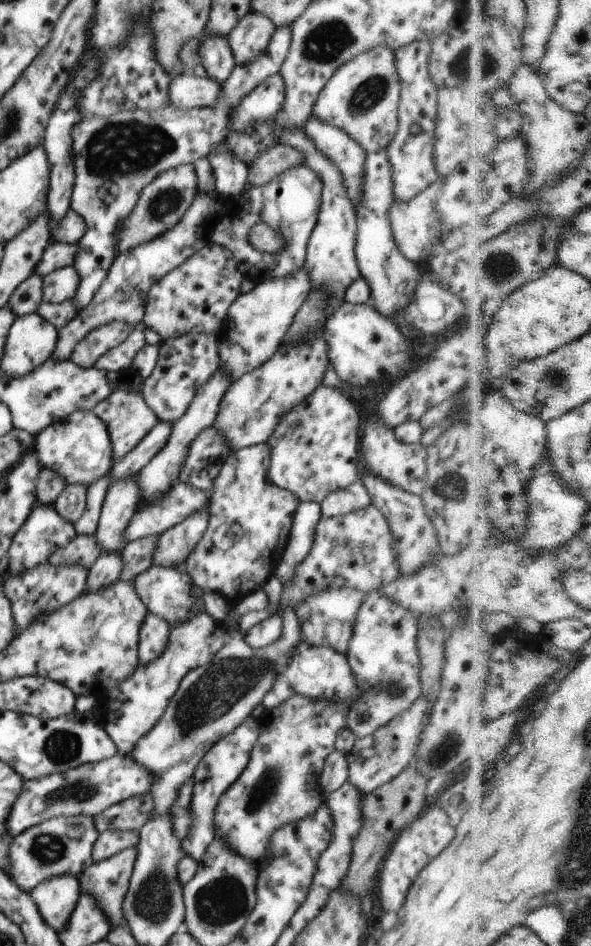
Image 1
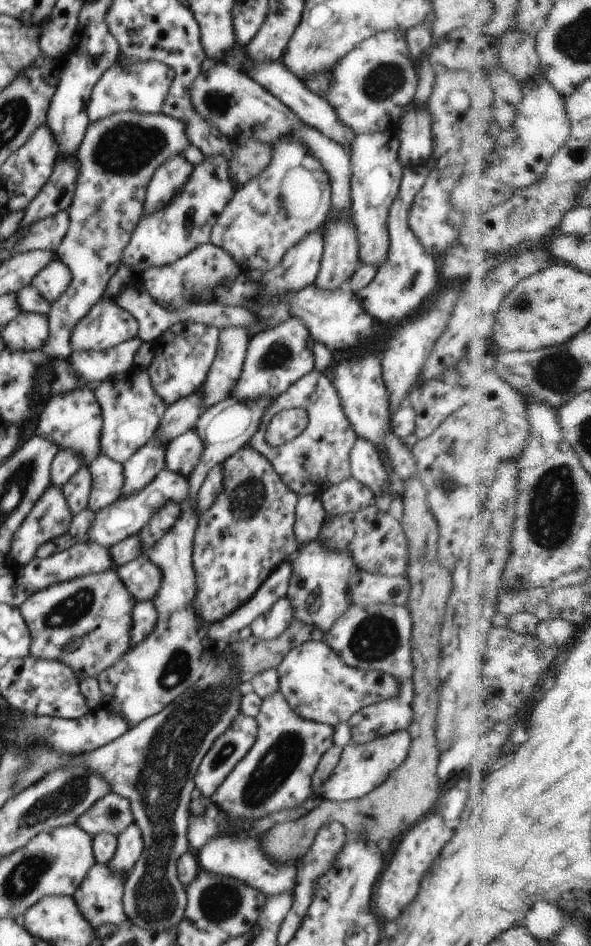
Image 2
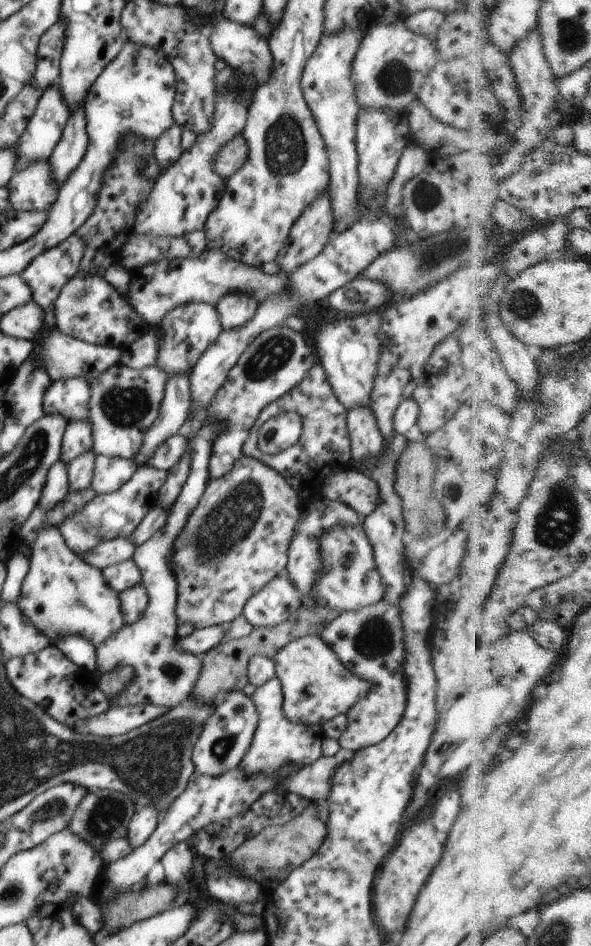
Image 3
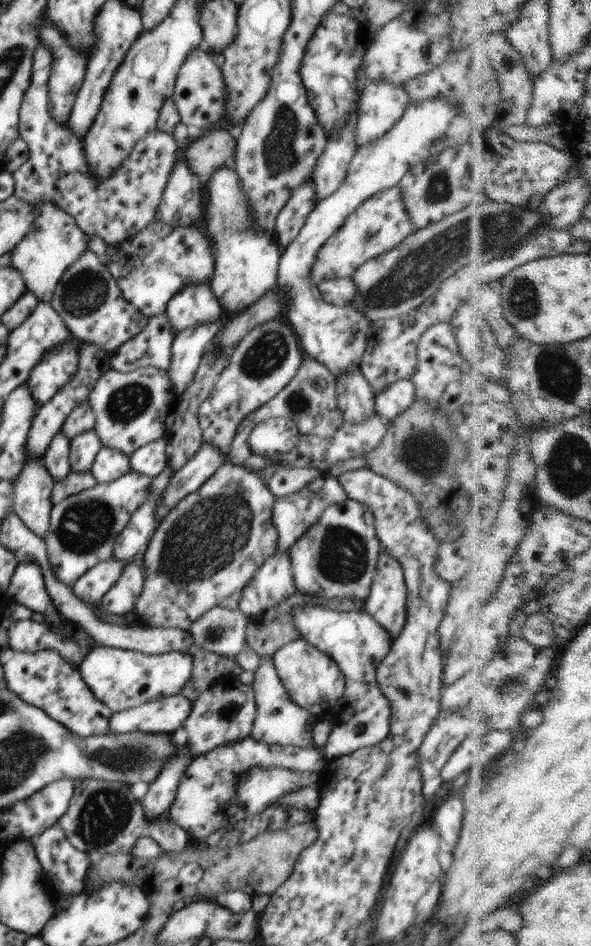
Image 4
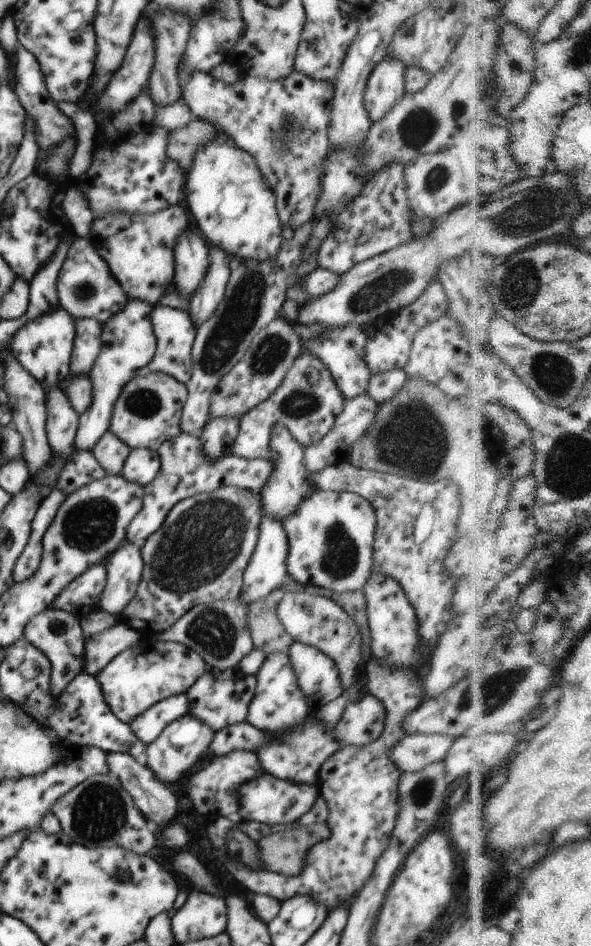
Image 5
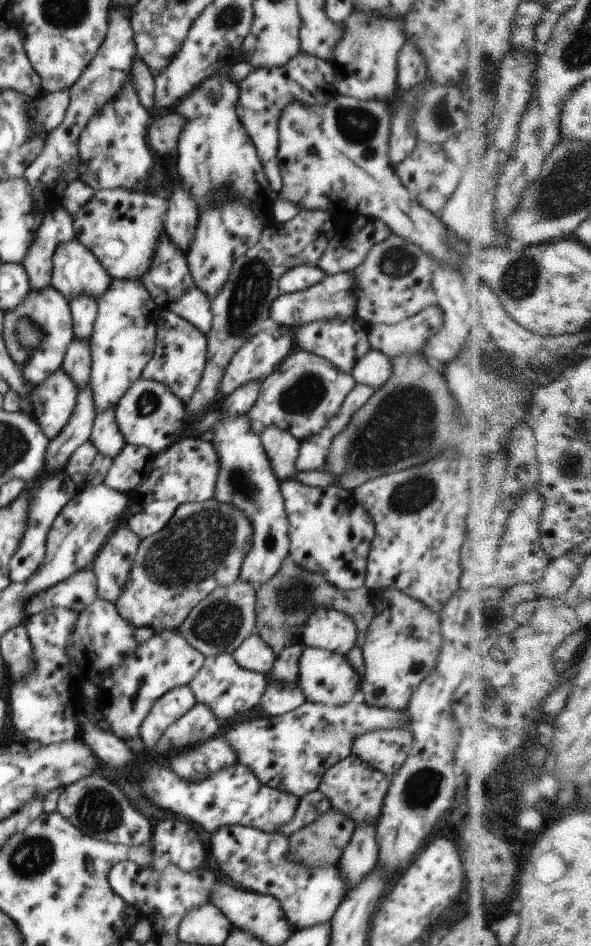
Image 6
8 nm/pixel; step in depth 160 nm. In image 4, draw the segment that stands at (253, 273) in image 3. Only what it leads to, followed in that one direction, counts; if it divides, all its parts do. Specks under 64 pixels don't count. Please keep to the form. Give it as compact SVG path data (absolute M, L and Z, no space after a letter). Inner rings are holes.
M154 220L133 237L124 239L119 245L108 245L104 263L118 283L123 297L133 304L147 319L164 315L166 304L186 284L200 284L214 276L214 252L210 242L198 232L198 228L172 228L168 223Z

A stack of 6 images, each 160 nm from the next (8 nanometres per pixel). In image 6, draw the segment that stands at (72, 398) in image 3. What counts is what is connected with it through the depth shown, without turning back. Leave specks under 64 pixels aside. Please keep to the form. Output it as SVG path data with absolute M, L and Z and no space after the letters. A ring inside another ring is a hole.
M46 286L42 290L31 289L24 300L12 308L12 310L4 310L4 328L2 328L2 340L6 344L8 354L16 360L18 368L22 368L22 380L26 380L26 384L38 386L62 367L66 350L70 346L70 342L74 340L73 334L73 320L69 308L69 302L62 296L56 288ZM22 318L30 318L34 324L38 324L44 332L44 342L38 348L30 348L30 354L22 351L18 340L16 340L16 326Z

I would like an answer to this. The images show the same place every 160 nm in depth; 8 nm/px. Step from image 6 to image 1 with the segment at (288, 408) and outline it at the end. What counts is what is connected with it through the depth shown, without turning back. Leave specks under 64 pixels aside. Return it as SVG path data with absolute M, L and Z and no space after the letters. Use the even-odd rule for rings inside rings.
M324 384L318 385L317 389L307 397L306 402L295 406L283 416L279 426L266 442L271 448L269 479L281 489L294 493L300 501L314 501L320 505L330 493L346 488L360 478L362 424L358 410L341 390Z

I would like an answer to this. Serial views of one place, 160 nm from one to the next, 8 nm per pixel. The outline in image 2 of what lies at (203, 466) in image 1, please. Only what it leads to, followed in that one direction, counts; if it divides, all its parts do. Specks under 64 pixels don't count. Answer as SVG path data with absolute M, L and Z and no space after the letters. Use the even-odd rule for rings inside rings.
M190 429L165 448L165 468L176 474L189 477L203 453L203 440L196 429Z

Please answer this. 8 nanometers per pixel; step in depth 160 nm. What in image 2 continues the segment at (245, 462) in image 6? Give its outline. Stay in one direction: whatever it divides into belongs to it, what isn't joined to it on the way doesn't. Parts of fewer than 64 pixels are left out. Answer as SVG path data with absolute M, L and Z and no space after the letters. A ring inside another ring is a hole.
M279 598L268 612L261 614L250 625L250 633L269 641L281 635L293 621L293 608L290 599Z

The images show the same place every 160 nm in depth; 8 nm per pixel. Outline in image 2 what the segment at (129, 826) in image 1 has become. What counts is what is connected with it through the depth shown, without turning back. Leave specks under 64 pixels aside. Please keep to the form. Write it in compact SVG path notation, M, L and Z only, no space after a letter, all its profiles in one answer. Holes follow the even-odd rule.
M112 792L97 800L76 823L92 837L98 833L117 837L135 822L131 805L127 798Z

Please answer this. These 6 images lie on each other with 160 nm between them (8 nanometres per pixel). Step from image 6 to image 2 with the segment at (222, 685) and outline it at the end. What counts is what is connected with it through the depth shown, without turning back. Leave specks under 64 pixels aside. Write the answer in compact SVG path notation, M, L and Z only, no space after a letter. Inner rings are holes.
M239 712L230 728L218 737L195 772L195 787L209 799L227 779L233 768L252 748L258 732L257 720Z

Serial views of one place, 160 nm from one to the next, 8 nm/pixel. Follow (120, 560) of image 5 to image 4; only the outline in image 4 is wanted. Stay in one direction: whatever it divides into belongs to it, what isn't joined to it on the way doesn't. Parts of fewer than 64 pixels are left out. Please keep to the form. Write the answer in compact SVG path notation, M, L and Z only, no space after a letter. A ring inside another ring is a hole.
M130 562L124 567L120 578L101 598L105 610L113 615L123 616L134 610L138 597L142 594L145 574L140 562Z

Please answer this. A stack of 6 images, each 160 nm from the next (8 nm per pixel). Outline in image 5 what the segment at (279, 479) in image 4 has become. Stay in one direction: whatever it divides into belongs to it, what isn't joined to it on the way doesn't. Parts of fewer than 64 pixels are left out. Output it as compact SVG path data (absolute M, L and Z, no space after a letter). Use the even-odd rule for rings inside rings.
M182 431L173 439L165 440L157 450L162 466L158 476L143 486L143 505L128 525L124 540L142 548L146 539L153 535L164 522L170 509L179 501L201 492L212 492L224 485L250 489L259 495L263 486L275 471L273 456L246 460L234 454L219 457L216 463L210 463L205 456L199 435Z

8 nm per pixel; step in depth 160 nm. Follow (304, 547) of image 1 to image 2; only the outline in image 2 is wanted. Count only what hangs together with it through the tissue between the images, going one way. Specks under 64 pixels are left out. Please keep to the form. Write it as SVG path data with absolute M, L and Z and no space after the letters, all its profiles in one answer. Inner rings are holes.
M312 494L299 497L295 506L295 521L293 531L297 548L310 544L319 538L324 519L328 516L319 497Z

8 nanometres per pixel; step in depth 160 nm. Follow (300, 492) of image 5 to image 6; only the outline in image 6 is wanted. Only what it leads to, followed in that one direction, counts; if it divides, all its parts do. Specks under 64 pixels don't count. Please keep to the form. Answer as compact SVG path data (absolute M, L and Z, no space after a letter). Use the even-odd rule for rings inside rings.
M276 426L266 428L259 438L262 447L266 450L271 470L276 479L280 481L297 477L296 458L298 458L298 450L300 450L300 441L290 432Z

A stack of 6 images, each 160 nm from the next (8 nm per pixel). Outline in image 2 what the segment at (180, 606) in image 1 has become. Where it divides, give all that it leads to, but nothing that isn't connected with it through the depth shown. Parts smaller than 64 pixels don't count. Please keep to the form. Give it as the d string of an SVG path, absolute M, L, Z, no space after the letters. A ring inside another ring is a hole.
M146 556L116 568L128 592L138 601L153 601L163 581L163 574Z

